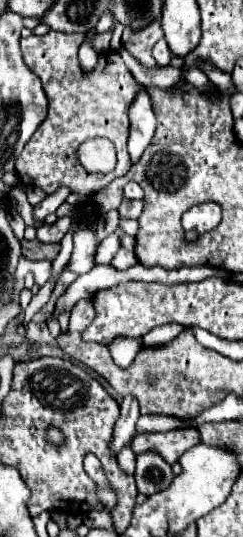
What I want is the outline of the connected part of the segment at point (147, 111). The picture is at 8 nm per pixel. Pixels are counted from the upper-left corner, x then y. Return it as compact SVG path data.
M139 91L133 105L129 107L129 121L128 152L133 155L133 159L137 159L147 149L155 133L155 113L151 109L151 99L145 91Z

